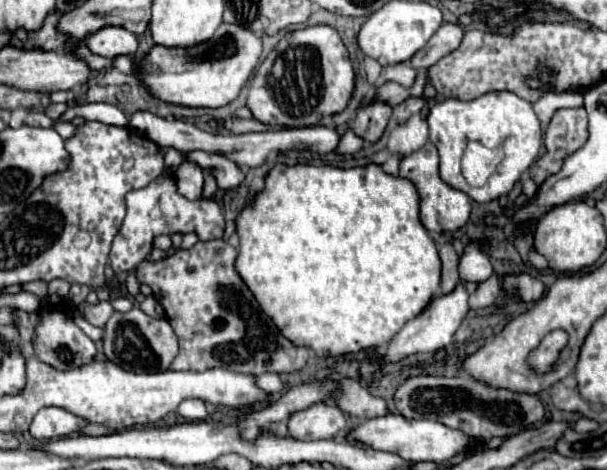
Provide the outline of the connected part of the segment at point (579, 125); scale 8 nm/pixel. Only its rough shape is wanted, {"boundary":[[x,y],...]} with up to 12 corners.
{"boundary":[[562,108],[546,130],[546,156],[530,166],[540,186],[588,140],[584,108]]}

